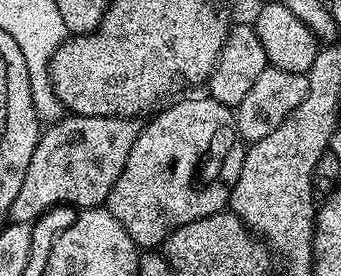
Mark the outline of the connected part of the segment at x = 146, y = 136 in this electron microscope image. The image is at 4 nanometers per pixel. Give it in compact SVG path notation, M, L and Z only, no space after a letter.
M201 95L200 98L188 97L185 101L178 102L177 105L171 105L161 108L151 118L153 121L141 128L138 139L134 139L134 147L130 147L130 159L126 159L126 167L122 167L122 175L118 175L118 179L114 183L106 202L108 212L114 215L114 219L118 219L118 223L122 223L122 227L138 247L163 246L167 237L174 231L178 231L178 227L182 227L186 223L194 223L194 219L202 219L206 215L214 215L221 212L228 204L234 183L238 183L238 171L242 171L246 142L236 130L236 114L229 106L218 103L214 98L207 95Z

